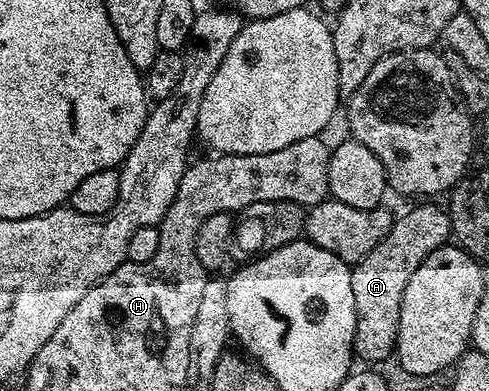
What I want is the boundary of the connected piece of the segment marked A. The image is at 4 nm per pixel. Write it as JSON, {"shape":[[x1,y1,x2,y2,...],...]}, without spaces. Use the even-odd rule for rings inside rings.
{"shape":[[416,203,409,213,397,216,392,222,392,229,380,240,378,247,370,251,361,261,355,262,352,269,352,286,354,287,354,311,356,312,356,330,352,340,352,348,355,356,369,363,384,361,393,356,396,348,396,336,398,335,398,323,400,322,400,304,402,295,406,291,406,283,410,283,410,275,418,271,418,267,436,249,449,244,452,237,452,218,443,208,436,203]]}

